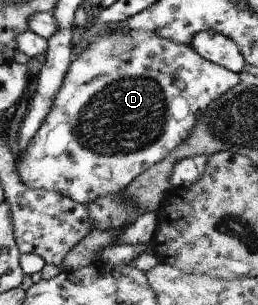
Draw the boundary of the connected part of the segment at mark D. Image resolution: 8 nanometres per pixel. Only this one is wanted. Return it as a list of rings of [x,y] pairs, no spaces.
[[[145,30],[105,32],[71,62],[47,117],[24,154],[16,157],[19,179],[30,190],[51,190],[85,205],[111,192],[123,193],[140,173],[192,134],[198,117],[212,101],[239,83],[238,73],[206,60],[190,45]]]

